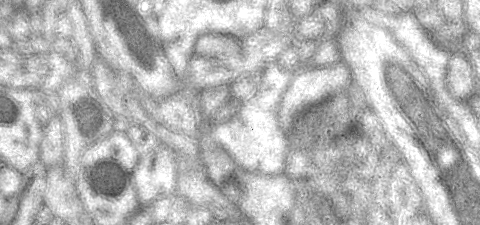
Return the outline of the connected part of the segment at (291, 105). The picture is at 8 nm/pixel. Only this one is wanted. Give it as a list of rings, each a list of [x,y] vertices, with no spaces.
[[[342,60],[300,73],[289,84],[278,106],[279,127],[287,134],[300,114],[344,91],[352,81],[351,71]]]

